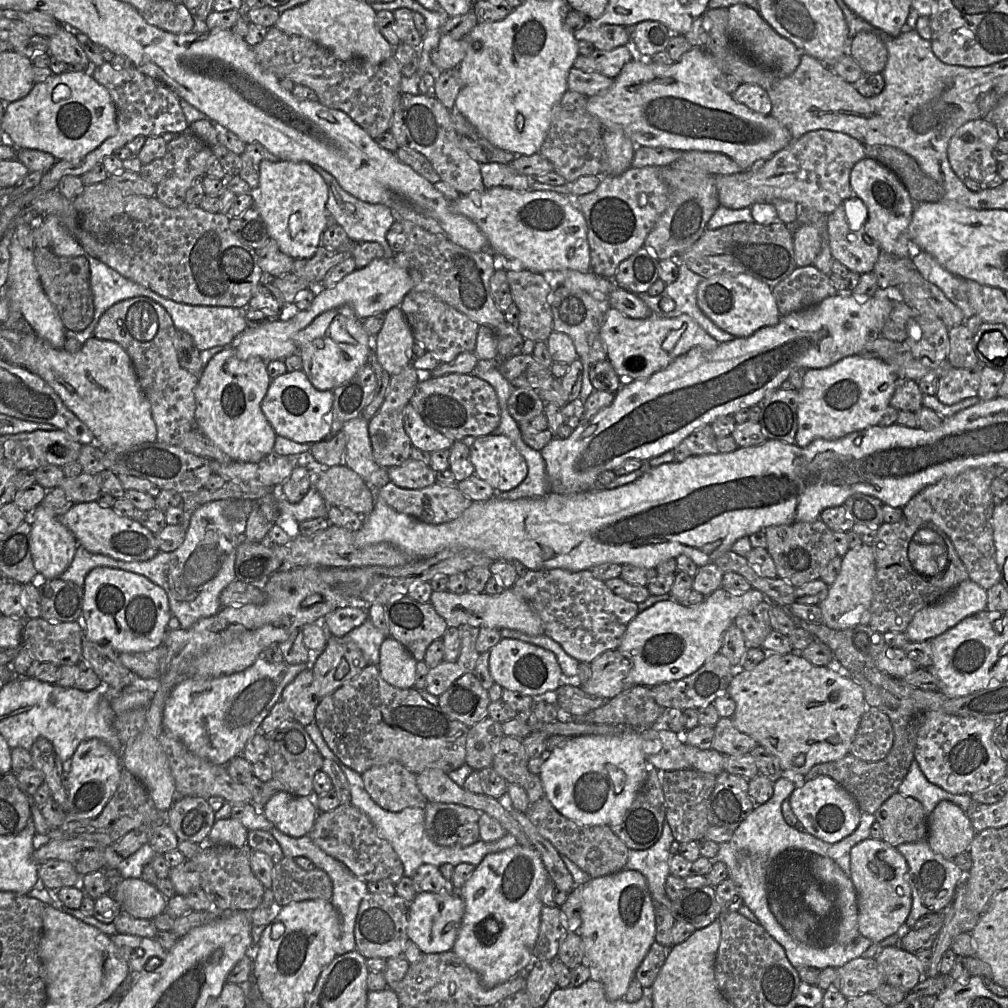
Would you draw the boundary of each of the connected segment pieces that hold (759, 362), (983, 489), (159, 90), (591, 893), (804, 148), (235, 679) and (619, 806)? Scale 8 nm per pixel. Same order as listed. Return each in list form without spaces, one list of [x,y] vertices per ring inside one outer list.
[[[893,287],[887,289],[878,288],[874,296],[870,297],[865,302],[859,302],[851,292],[837,293],[834,296],[825,298],[816,306],[782,316],[777,325],[763,327],[749,337],[734,338],[732,341],[719,343],[717,348],[712,351],[693,348],[687,354],[677,357],[666,368],[655,372],[648,378],[625,381],[623,386],[615,393],[614,400],[609,406],[602,408],[590,420],[574,429],[568,438],[561,439],[554,437],[542,450],[540,450],[545,461],[546,476],[551,486],[551,491],[560,493],[579,493],[591,490],[593,485],[597,482],[599,474],[602,472],[607,470],[614,471],[628,459],[638,459],[642,462],[647,462],[651,458],[672,451],[695,430],[706,425],[711,425],[717,418],[726,415],[732,416],[741,408],[751,408],[752,406],[759,404],[772,391],[781,388],[780,385],[788,379],[794,368],[826,368],[847,356],[858,354],[870,340],[877,339],[881,336],[881,330],[893,309],[894,302],[896,301],[902,302],[903,298],[899,294],[898,290],[893,290]]]
[[[981,467],[929,485],[902,508],[904,519],[912,523],[932,522],[951,540],[969,579],[985,590],[1001,582],[995,559],[992,516],[998,500],[991,491],[996,467]]]
[[[105,62],[102,66],[92,67],[92,77],[110,93],[116,108],[117,133],[106,139],[99,147],[88,153],[81,160],[58,160],[43,175],[37,185],[41,193],[57,189],[58,183],[65,176],[85,174],[103,159],[123,148],[137,136],[162,136],[168,132],[183,133],[189,130],[189,124],[181,108],[180,97],[164,83],[153,79],[136,67],[129,69],[115,69],[111,63]]]
[[[624,868],[612,875],[591,878],[581,887],[581,926],[578,934],[583,942],[585,964],[591,971],[590,978],[602,984],[610,1001],[622,1000],[636,969],[655,942],[655,914],[646,879],[638,871]]]
[[[823,129],[810,131],[769,159],[758,160],[749,170],[732,175],[715,175],[719,205],[741,209],[755,203],[772,203],[782,199],[795,202],[800,209],[811,208],[828,215],[844,201],[855,197],[850,186],[850,173],[854,165],[865,157],[864,145],[847,134]]]
[[[309,651],[309,661],[301,664],[270,663],[259,657],[253,665],[244,671],[213,678],[186,678],[171,691],[163,709],[163,730],[176,736],[185,747],[195,755],[207,759],[216,765],[227,765],[234,757],[241,755],[247,741],[258,731],[261,722],[270,713],[273,706],[281,699],[283,689],[295,677],[307,668],[312,669],[316,655]]]
[[[626,729],[615,734],[586,735],[569,738],[549,751],[539,769],[543,789],[552,806],[564,817],[582,825],[614,825],[620,822],[632,805],[649,769],[648,756],[653,742],[646,741],[639,729]]]

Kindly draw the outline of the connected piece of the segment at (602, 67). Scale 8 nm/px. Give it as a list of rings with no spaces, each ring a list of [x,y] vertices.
[[[624,45],[610,51],[596,49],[588,56],[578,55],[573,66],[583,72],[596,72],[615,79],[623,66],[631,60],[632,55]]]

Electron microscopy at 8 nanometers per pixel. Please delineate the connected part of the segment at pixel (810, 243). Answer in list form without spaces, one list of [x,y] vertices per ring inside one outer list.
[[[802,225],[792,231],[796,267],[812,265],[822,248],[821,234],[814,225]]]

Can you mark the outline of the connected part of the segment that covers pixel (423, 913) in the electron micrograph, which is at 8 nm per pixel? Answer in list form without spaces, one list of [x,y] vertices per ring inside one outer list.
[[[458,891],[451,894],[417,893],[408,905],[408,939],[414,942],[423,954],[451,951],[464,912],[465,903]]]

